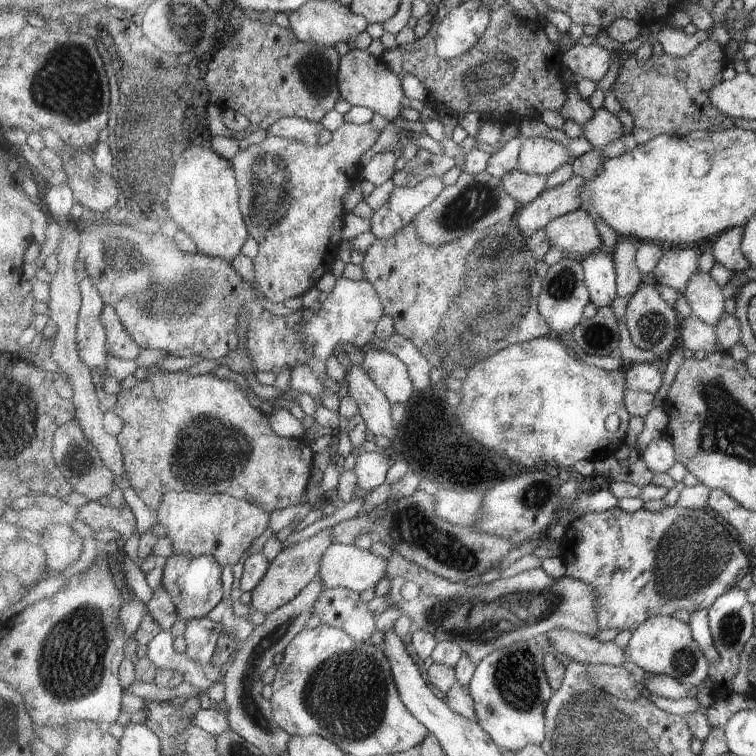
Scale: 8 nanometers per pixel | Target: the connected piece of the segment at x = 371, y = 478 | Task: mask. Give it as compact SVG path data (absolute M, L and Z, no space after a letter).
M362 452L354 461L353 470L357 473L358 486L370 493L387 480L392 455L385 452Z

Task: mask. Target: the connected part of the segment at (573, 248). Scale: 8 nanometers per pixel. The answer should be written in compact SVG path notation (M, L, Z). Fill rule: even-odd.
M581 208L575 212L560 216L544 229L547 231L552 246L560 249L565 257L573 257L575 255L588 256L603 246L601 234L597 233L597 224L595 224L594 217L587 208Z

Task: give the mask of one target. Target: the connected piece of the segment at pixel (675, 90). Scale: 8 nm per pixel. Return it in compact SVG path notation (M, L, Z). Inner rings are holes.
M707 39L683 58L669 56L664 51L662 53L641 62L636 52L616 51L618 76L611 90L622 108L632 115L634 140L638 144L647 144L661 135L682 137L693 131L717 132L735 127L732 118L713 104L709 94L714 86L724 81L721 72L729 62L724 46ZM677 72L685 72L686 77L679 78Z

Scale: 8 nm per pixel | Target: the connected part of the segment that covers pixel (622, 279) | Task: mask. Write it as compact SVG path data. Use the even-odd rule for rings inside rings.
M633 238L621 240L615 250L615 264L617 269L617 286L621 302L632 297L648 278L637 266L637 251L640 243Z

